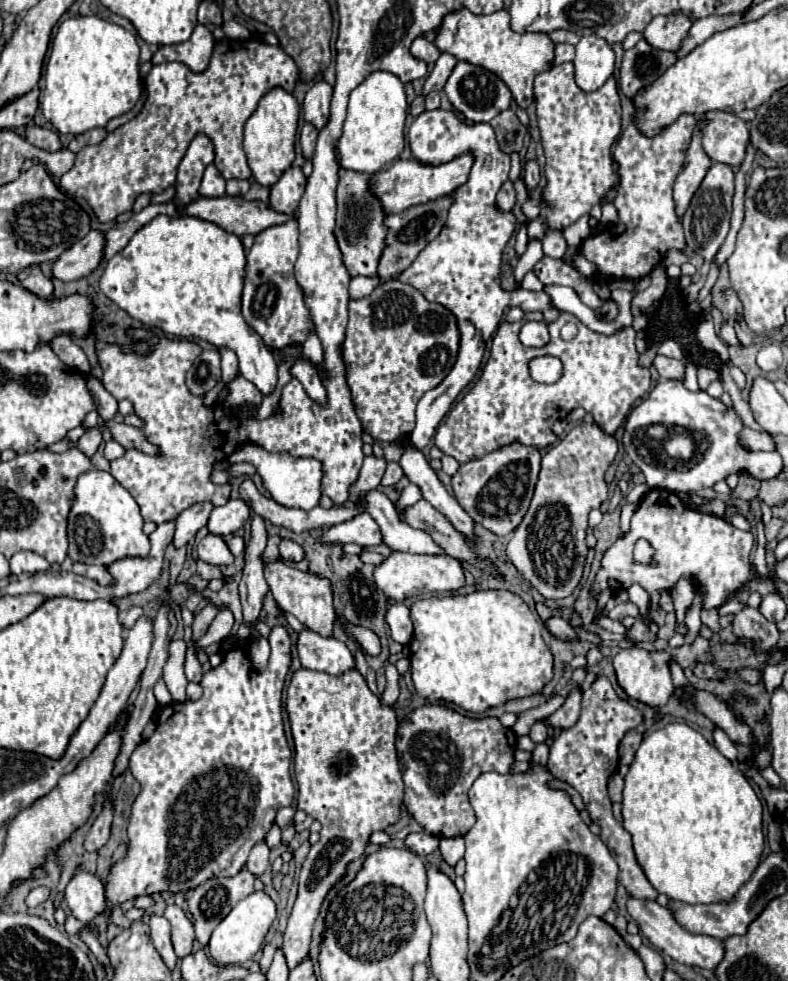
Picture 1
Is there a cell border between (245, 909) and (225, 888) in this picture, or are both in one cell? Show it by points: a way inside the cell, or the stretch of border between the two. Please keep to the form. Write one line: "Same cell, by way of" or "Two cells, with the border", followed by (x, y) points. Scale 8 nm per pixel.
Two cells, with the border (206, 948), (216, 926), (228, 916), (232, 908), (242, 898), (246, 898), (246, 896), (255, 891)

